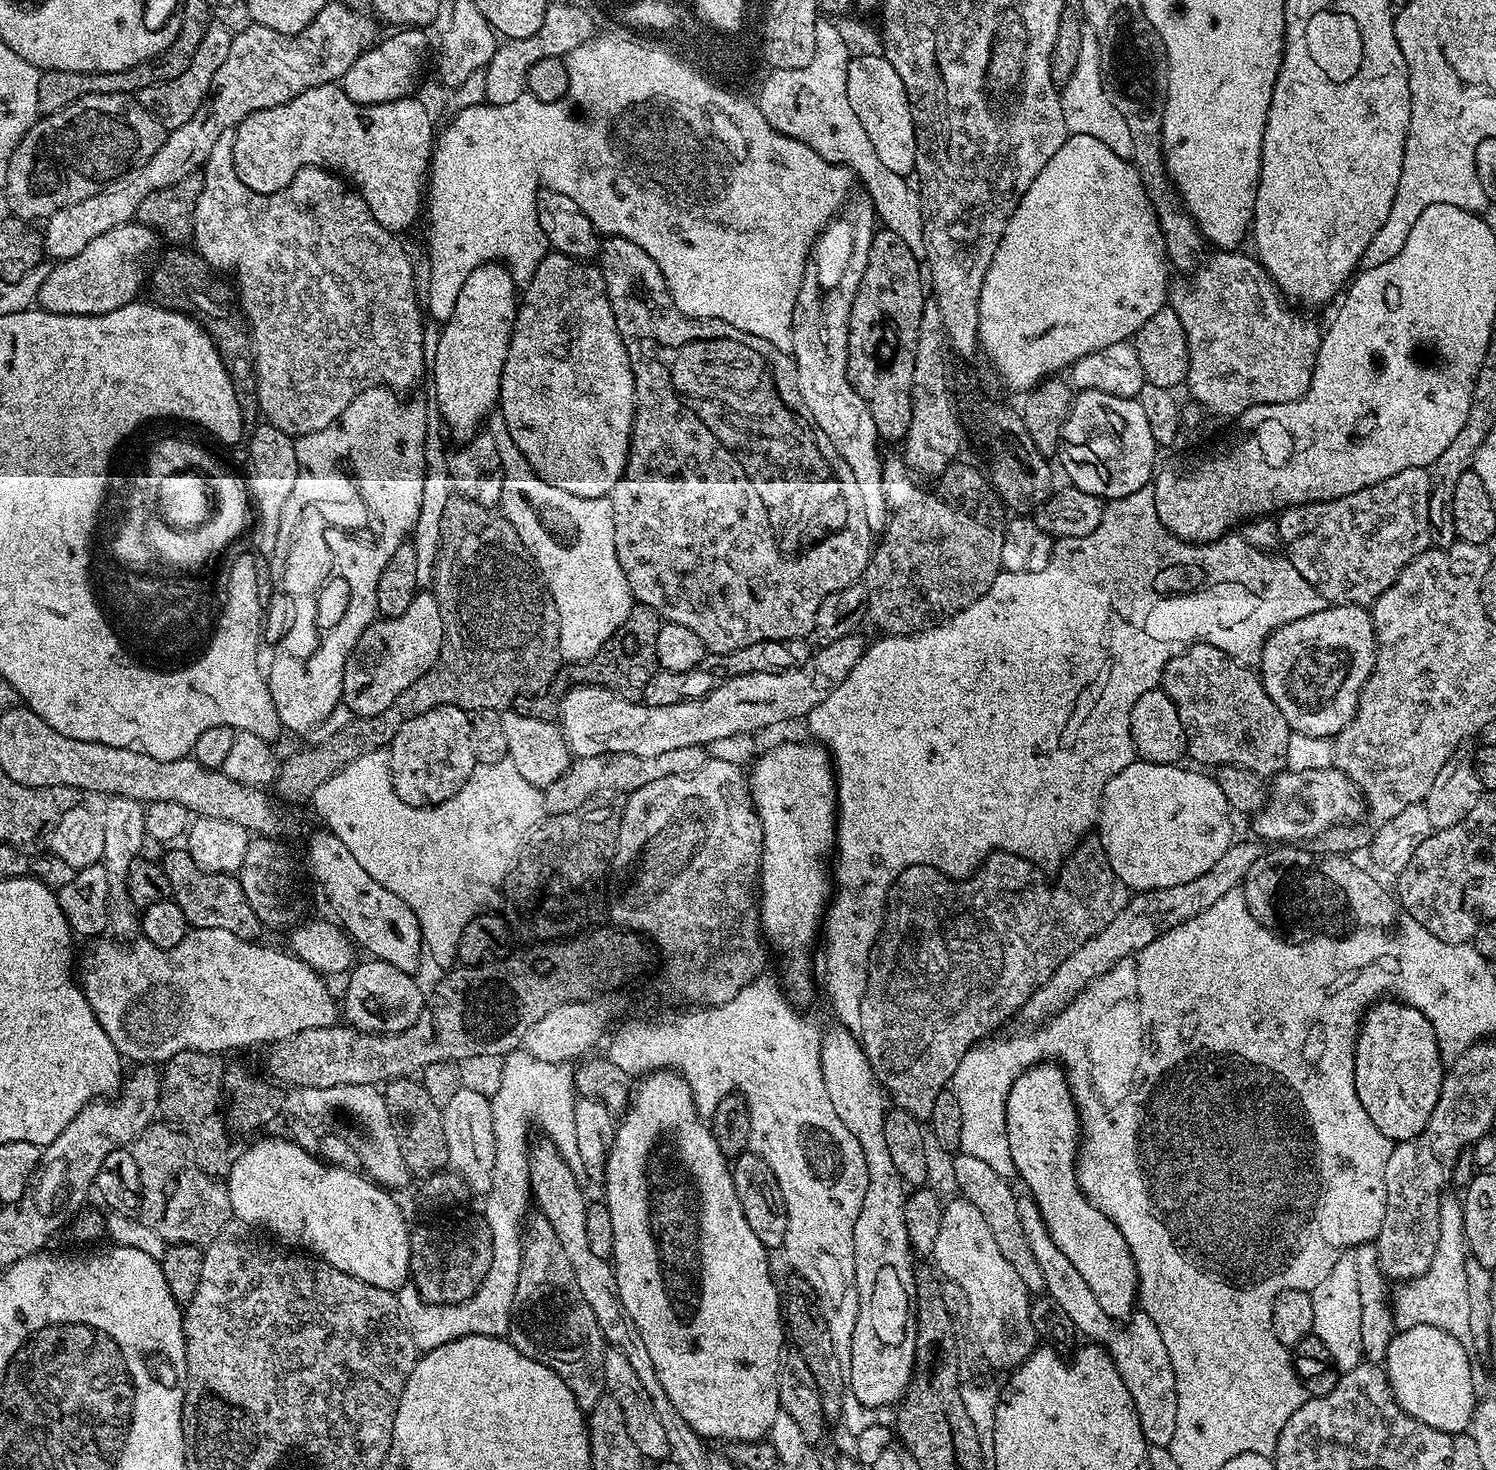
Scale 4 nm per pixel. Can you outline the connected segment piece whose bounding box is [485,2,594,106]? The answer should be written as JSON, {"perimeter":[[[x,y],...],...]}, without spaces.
{"perimeter":[[[549,3],[542,28],[528,38],[508,40],[497,47],[494,58],[490,58],[486,68],[486,94],[487,103],[493,106],[506,106],[514,102],[514,98],[525,95],[528,83],[528,71],[534,62],[542,62],[544,56],[567,57],[586,40],[592,39],[594,31],[590,28],[593,13],[583,12],[576,4]]]}

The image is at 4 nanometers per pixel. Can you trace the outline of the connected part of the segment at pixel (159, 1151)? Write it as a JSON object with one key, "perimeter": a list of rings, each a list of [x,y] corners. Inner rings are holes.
{"perimeter":[[[153,1122],[149,1128],[142,1130],[139,1138],[130,1145],[130,1151],[134,1154],[134,1162],[138,1162],[142,1178],[138,1219],[150,1226],[150,1230],[154,1230],[154,1234],[161,1236],[168,1244],[206,1246],[211,1240],[218,1238],[223,1228],[233,1223],[227,1183],[223,1179],[206,1174],[206,1170],[198,1166],[196,1155],[189,1151],[187,1138],[179,1128],[174,1128],[167,1122]]]}

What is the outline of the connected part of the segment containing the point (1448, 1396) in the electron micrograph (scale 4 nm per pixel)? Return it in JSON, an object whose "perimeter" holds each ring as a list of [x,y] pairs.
{"perimeter":[[[1418,1325],[1397,1331],[1390,1342],[1390,1350],[1386,1350],[1383,1367],[1392,1384],[1392,1393],[1396,1395],[1396,1401],[1402,1406],[1402,1410],[1426,1422],[1426,1426],[1434,1426],[1444,1432],[1464,1432],[1471,1425],[1478,1403],[1478,1396],[1475,1396],[1476,1384],[1472,1381],[1472,1360],[1467,1351],[1469,1349],[1465,1341],[1454,1338],[1454,1334],[1446,1334],[1446,1330],[1437,1326]]]}

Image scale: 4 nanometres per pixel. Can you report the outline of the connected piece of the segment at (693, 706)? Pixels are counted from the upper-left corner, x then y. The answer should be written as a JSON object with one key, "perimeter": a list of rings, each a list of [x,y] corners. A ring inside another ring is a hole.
{"perimeter":[[[853,634],[846,638],[838,638],[838,642],[817,647],[808,659],[795,668],[786,668],[782,672],[744,672],[740,676],[730,676],[711,688],[706,695],[696,700],[680,699],[674,706],[650,706],[643,702],[635,704],[627,695],[599,686],[572,688],[560,704],[558,727],[564,733],[569,752],[576,758],[603,752],[638,754],[642,758],[651,758],[654,754],[663,754],[666,750],[675,750],[681,746],[710,746],[718,738],[729,737],[730,734],[756,734],[759,733],[759,728],[772,728],[775,724],[784,724],[787,720],[798,719],[799,716],[800,719],[807,717],[808,713],[814,710],[814,706],[818,706],[818,702],[825,700],[859,662],[866,644],[858,637],[859,635]]]}

